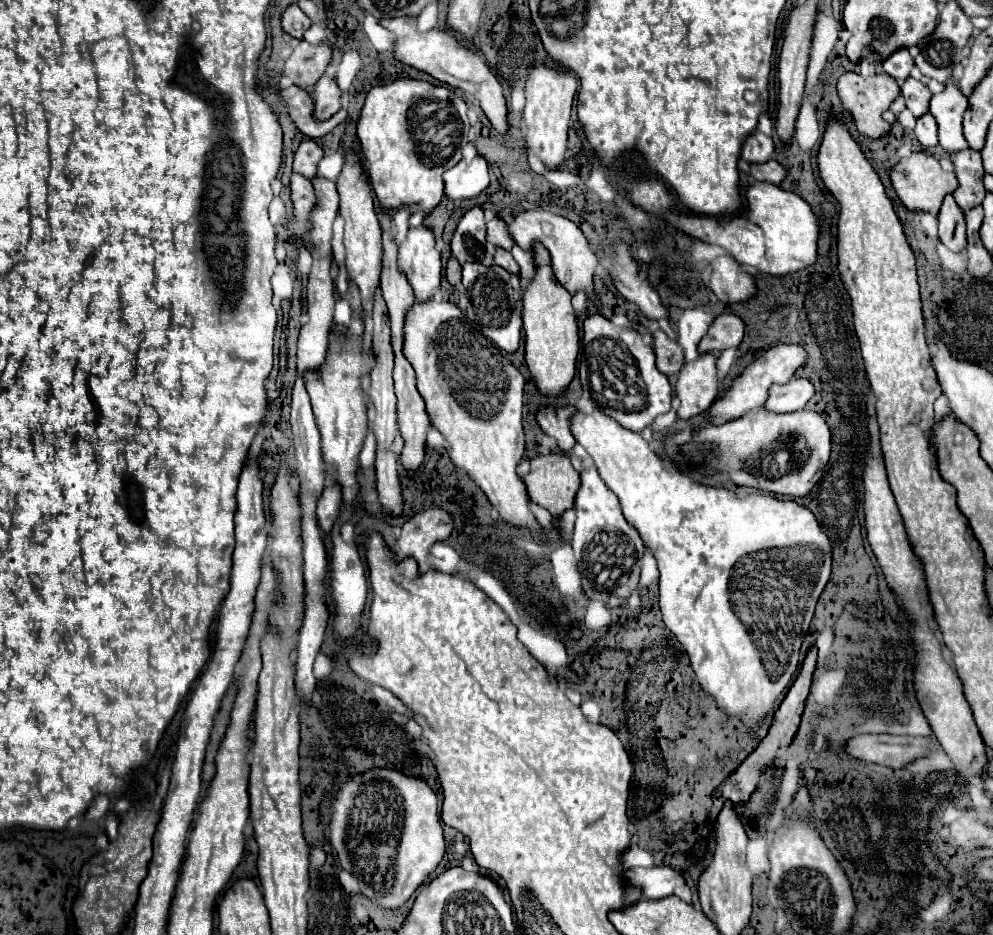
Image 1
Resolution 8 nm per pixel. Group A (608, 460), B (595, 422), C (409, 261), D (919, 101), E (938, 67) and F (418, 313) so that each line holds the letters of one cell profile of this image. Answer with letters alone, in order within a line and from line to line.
A B
C
D
E
F

